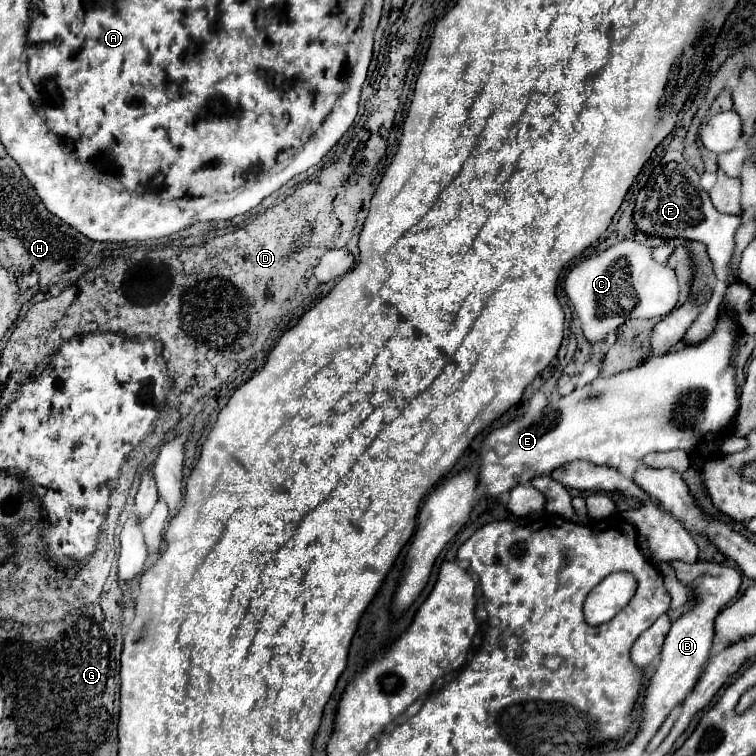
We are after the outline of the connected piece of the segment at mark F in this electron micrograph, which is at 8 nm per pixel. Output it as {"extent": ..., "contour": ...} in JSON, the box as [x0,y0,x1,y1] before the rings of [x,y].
{"extent":[634,151,740,285],"contour":[[[668,151],[662,165],[654,169],[654,183],[646,185],[636,197],[634,223],[640,231],[662,237],[684,237],[690,241],[702,241],[708,247],[708,257],[716,267],[716,279],[732,285],[736,279],[730,273],[730,257],[734,253],[734,235],[740,227],[738,215],[724,215],[714,209],[710,195],[700,187],[700,175],[688,167],[682,159],[682,153]]]}

